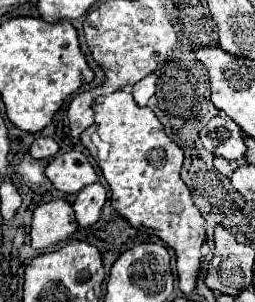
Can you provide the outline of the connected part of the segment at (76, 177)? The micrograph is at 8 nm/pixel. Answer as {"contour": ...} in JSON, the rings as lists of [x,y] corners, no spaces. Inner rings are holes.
{"contour":[[[82,152],[58,154],[46,168],[48,180],[64,194],[76,194],[98,180],[92,164]]]}

